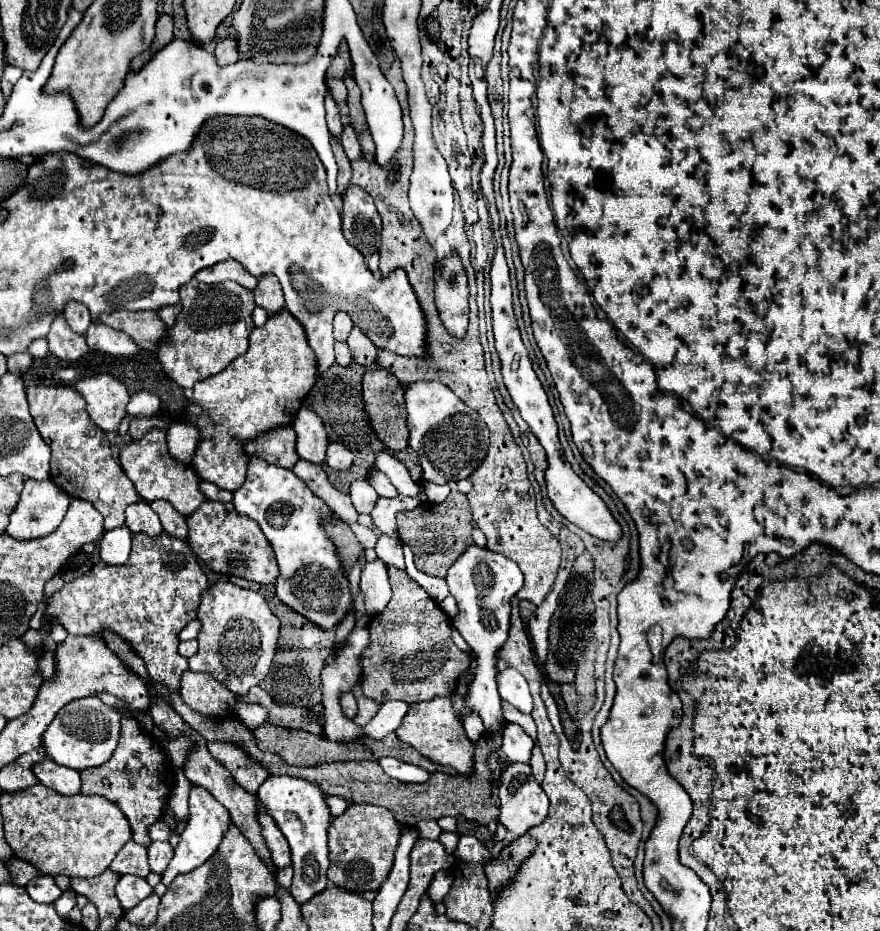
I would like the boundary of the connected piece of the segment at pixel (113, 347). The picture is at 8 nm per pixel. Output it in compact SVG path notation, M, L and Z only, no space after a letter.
M91 324L85 338L87 338L87 344L91 350L101 350L111 356L137 358L141 354L141 348L125 332L113 330L105 324L101 324L101 326Z

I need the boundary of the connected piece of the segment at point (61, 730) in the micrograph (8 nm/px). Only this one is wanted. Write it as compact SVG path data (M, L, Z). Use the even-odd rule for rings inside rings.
M77 698L65 704L57 714L55 720L43 734L43 750L45 754L61 766L85 770L91 766L105 764L119 742L119 720L123 716L115 710L107 708L97 698Z

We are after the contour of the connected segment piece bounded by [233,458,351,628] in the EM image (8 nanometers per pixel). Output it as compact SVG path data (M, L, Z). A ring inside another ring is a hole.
M259 458L249 460L247 480L233 492L233 506L239 514L253 518L261 526L265 538L273 544L279 562L275 592L281 602L321 628L339 624L351 608L351 592L335 546L325 532L325 522L329 514L333 514L331 508L291 470Z

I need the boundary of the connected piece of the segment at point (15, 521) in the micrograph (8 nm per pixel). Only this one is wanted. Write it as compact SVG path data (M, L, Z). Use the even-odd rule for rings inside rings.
M25 480L25 488L19 496L19 504L17 508L13 508L9 516L7 534L17 540L35 540L35 538L43 538L51 534L65 518L69 500L71 498L63 494L63 490L53 480Z

